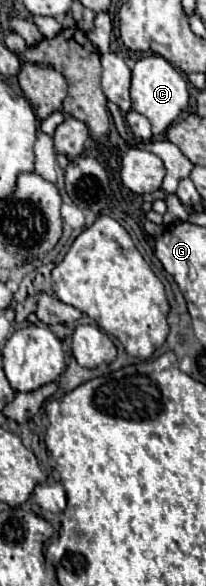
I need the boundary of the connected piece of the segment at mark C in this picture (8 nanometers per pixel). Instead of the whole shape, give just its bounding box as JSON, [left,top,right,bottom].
[130,56,188,136]

